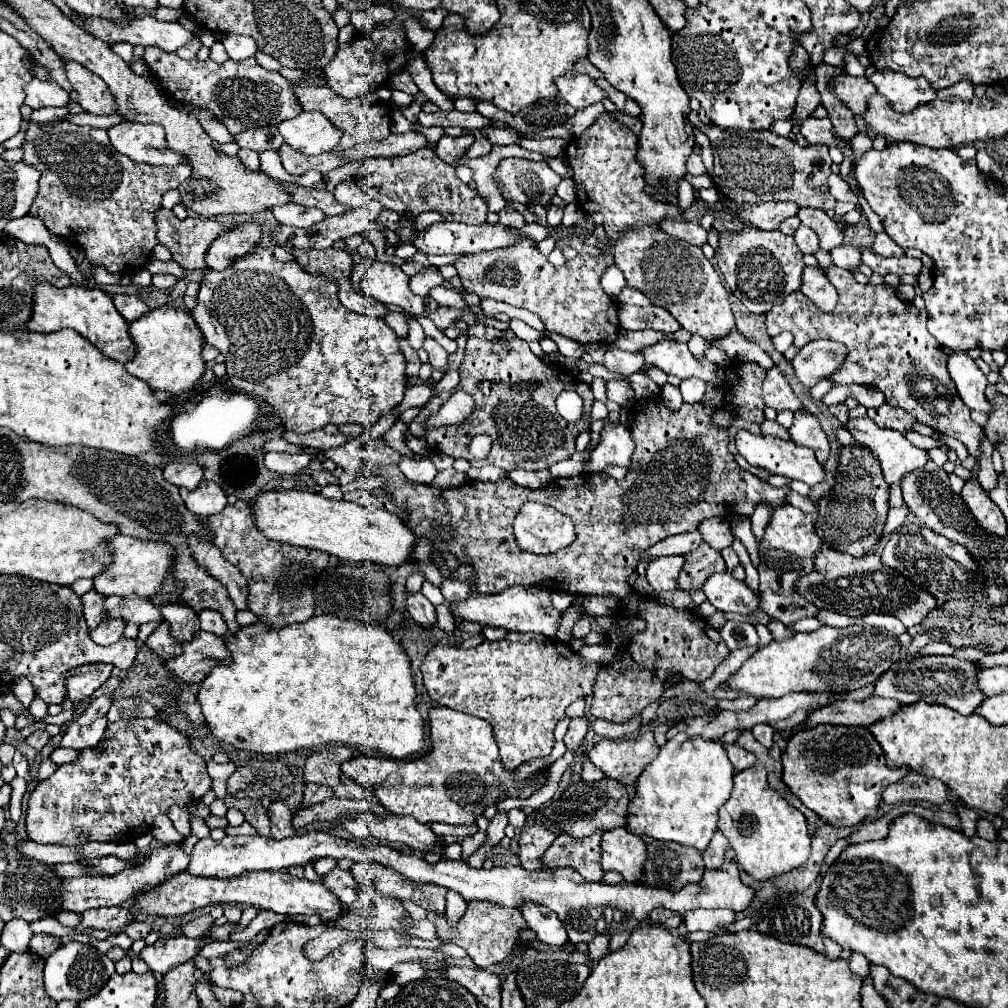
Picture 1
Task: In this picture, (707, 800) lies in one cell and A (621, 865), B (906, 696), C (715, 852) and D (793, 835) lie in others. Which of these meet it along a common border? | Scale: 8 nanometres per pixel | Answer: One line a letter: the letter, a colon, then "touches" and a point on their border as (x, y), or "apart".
A: touches (634, 833)
B: apart
C: touches (709, 842)
D: touches (725, 802)

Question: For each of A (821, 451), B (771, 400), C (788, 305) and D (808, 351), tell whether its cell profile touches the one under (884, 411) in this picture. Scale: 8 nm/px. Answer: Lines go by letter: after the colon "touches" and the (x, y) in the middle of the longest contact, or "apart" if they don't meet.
A: apart
B: apart
C: touches (903, 410)
D: apart

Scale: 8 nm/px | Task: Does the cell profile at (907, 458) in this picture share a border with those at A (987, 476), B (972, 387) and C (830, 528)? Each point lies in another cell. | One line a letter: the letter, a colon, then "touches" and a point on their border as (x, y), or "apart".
A: apart
B: apart
C: touches (876, 460)

